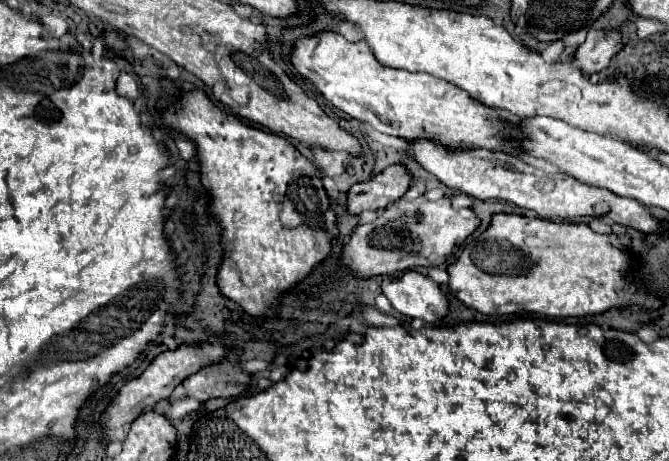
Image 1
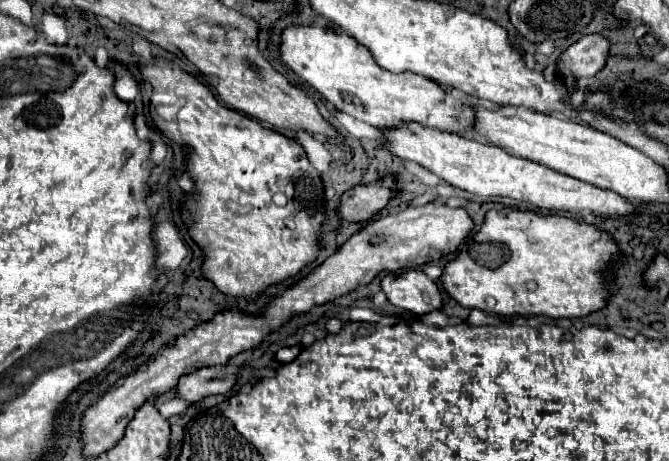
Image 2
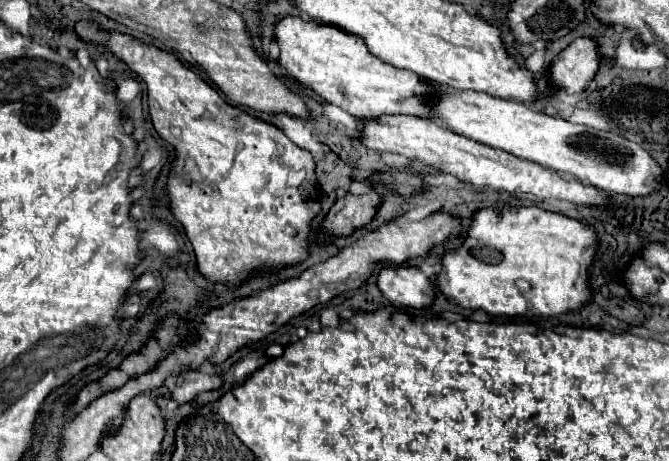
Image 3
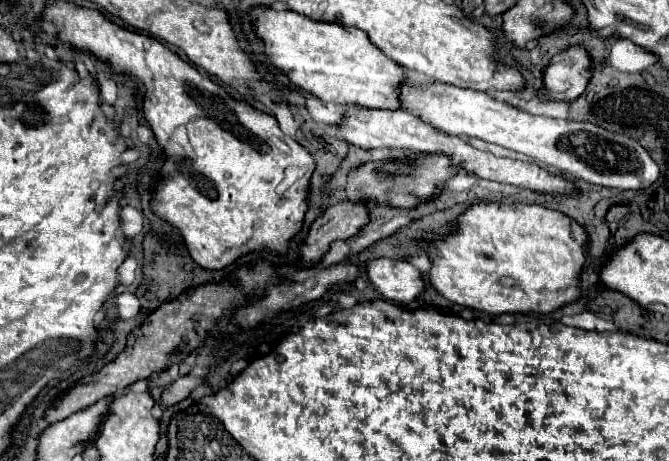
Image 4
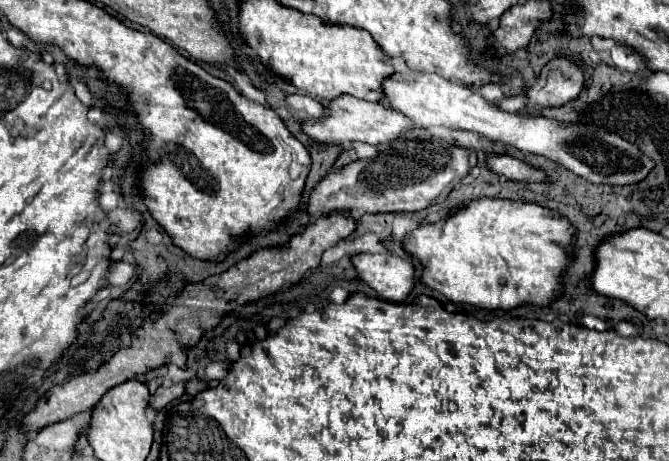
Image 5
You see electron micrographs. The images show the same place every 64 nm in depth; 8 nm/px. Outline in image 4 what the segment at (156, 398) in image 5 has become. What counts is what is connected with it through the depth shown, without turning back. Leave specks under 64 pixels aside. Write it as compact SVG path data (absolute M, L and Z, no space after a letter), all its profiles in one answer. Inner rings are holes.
M190 374L182 376L172 386L164 388L164 392L162 392L162 406L170 406L170 404L176 404L176 402L184 400L198 384L202 384L202 378L196 378L196 376L190 376Z

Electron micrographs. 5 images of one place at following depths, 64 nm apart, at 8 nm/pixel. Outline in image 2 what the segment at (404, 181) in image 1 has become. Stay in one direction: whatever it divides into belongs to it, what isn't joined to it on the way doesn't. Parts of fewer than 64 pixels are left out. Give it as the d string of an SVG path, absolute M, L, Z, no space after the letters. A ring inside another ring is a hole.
M384 178L374 184L358 184L340 198L338 218L342 222L370 222L394 196L394 180Z

